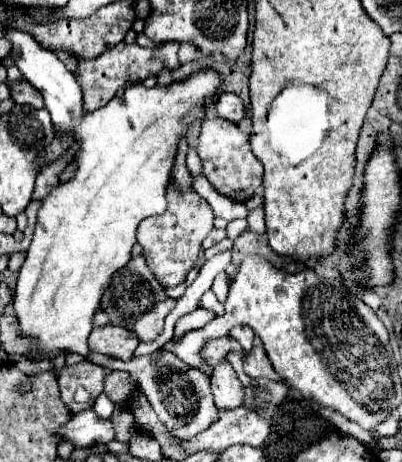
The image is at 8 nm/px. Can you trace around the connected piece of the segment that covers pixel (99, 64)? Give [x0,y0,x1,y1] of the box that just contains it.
[75,42,181,112]

